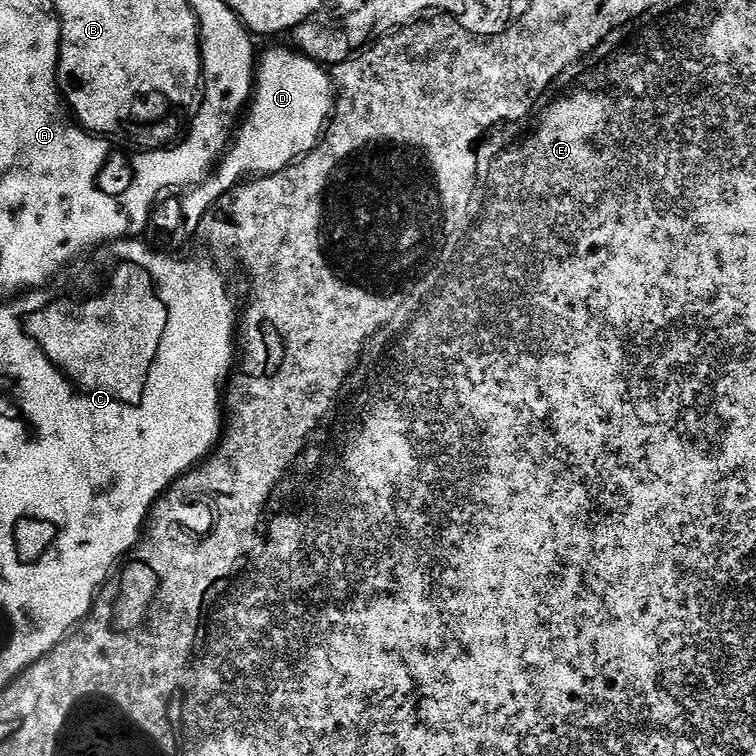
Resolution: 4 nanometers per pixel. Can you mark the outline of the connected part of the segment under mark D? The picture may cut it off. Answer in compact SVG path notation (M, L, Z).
M291 47L288 48L272 48L265 56L263 53L259 57L258 67L254 72L254 95L230 147L207 180L195 185L187 194L181 195L184 197L181 198L180 205L172 212L172 224L162 225L160 233L156 236L157 242L161 244L157 245L161 249L176 250L172 248L186 247L188 239L200 232L200 223L205 214L245 177L268 176L272 172L281 172L289 164L295 164L297 160L313 152L320 143L334 111L332 77L316 61Z

